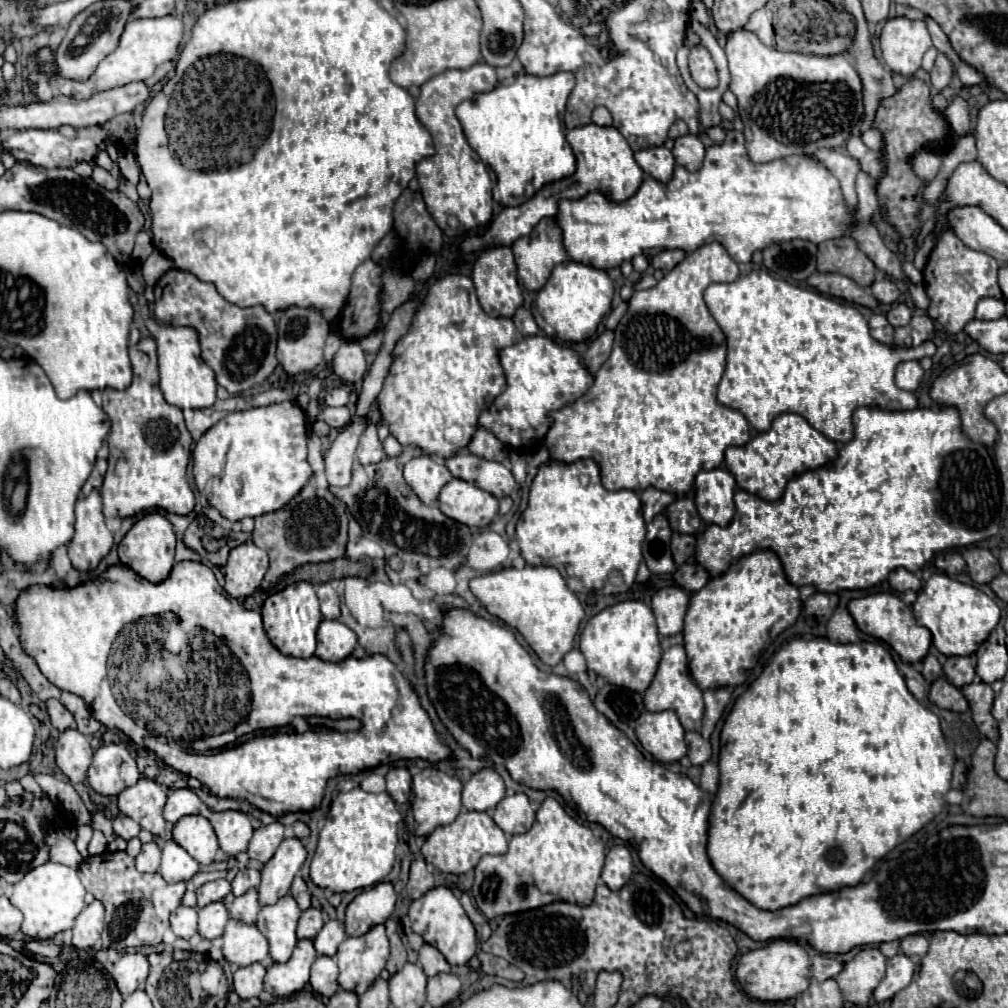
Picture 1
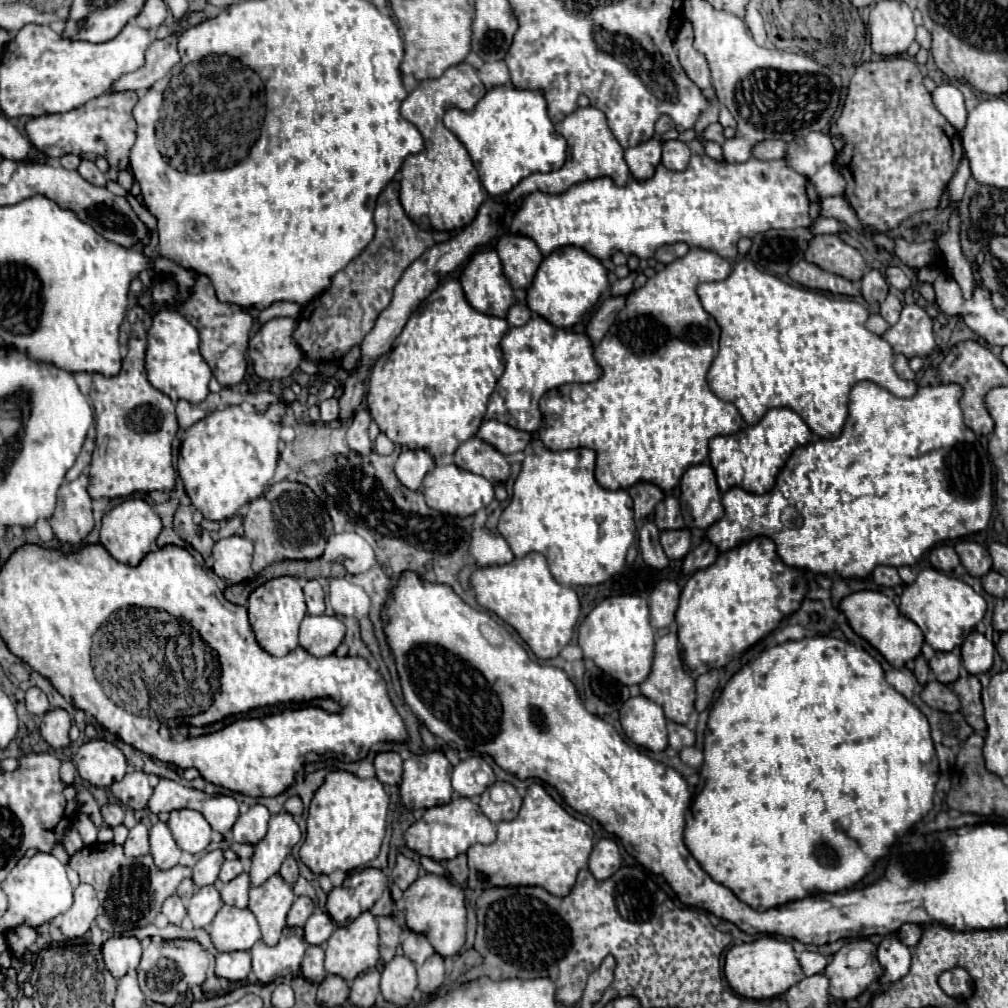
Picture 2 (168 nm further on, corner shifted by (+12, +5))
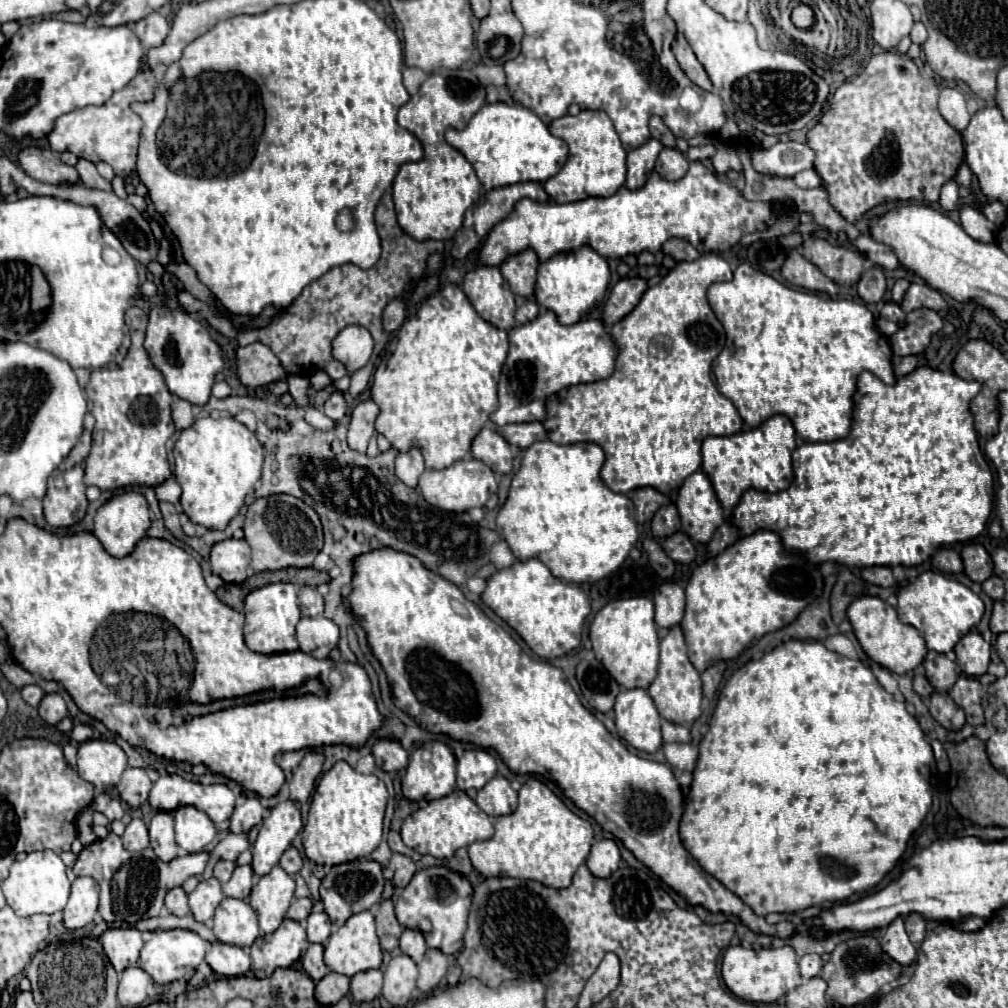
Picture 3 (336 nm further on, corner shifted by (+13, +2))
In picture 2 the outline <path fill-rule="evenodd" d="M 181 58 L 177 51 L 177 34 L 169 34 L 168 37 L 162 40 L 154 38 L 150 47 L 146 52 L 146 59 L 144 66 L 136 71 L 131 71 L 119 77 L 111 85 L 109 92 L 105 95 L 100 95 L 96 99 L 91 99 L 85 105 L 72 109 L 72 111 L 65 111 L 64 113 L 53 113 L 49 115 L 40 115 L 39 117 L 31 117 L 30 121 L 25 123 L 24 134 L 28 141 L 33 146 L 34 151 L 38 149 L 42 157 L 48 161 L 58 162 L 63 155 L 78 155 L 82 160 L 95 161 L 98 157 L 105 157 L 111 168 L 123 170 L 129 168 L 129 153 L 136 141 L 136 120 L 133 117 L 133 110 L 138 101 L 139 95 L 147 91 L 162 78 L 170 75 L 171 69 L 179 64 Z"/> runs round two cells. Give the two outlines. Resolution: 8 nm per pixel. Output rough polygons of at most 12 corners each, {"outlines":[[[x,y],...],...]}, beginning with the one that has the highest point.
{"outlines":[[[177,34],[154,38],[144,66],[119,77],[109,93],[141,95],[179,64]],[[105,93],[31,117],[24,134],[42,157],[129,168],[139,95]]]}

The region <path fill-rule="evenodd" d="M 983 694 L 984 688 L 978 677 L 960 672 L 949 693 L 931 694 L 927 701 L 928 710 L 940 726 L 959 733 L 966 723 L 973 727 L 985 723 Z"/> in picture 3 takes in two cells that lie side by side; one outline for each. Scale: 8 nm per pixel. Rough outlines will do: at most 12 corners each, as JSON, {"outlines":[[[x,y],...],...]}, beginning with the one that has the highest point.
{"outlines":[[[960,672],[948,696],[965,711],[966,723],[985,723],[984,688]],[[948,693],[931,694],[931,717],[947,730],[959,733],[965,711]]]}

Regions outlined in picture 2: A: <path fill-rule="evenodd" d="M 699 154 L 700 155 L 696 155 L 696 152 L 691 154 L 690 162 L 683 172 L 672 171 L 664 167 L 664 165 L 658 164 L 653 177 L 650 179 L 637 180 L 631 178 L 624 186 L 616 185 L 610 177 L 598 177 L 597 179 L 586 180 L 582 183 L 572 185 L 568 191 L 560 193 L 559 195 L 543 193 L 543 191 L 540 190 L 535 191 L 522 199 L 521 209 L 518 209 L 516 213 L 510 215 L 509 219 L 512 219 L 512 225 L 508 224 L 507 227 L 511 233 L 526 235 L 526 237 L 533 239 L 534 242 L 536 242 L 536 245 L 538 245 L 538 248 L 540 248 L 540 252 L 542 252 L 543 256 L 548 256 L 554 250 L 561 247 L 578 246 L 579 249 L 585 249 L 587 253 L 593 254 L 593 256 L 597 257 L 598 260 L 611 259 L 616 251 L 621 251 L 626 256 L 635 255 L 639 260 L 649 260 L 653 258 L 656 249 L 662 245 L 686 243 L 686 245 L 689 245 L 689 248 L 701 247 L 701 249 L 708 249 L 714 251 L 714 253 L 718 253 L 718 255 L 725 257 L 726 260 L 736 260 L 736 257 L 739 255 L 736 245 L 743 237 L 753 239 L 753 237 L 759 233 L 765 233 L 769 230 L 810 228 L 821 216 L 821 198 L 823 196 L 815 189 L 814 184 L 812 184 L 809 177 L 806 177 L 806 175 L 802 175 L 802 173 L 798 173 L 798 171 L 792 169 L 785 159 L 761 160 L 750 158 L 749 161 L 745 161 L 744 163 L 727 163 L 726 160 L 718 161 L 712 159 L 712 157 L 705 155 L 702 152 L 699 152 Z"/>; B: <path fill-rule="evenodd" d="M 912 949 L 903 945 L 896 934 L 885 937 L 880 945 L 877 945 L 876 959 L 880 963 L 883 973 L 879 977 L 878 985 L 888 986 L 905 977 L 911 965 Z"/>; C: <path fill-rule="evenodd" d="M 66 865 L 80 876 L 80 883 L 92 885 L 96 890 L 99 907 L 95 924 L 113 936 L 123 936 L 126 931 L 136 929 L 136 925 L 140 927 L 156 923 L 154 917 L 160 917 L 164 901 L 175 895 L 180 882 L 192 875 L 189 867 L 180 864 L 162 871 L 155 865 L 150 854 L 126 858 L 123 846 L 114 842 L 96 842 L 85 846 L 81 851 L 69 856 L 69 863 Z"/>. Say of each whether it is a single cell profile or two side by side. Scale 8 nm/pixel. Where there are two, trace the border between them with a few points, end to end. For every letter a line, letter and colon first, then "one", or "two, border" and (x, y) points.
A: one
B: one
C: one

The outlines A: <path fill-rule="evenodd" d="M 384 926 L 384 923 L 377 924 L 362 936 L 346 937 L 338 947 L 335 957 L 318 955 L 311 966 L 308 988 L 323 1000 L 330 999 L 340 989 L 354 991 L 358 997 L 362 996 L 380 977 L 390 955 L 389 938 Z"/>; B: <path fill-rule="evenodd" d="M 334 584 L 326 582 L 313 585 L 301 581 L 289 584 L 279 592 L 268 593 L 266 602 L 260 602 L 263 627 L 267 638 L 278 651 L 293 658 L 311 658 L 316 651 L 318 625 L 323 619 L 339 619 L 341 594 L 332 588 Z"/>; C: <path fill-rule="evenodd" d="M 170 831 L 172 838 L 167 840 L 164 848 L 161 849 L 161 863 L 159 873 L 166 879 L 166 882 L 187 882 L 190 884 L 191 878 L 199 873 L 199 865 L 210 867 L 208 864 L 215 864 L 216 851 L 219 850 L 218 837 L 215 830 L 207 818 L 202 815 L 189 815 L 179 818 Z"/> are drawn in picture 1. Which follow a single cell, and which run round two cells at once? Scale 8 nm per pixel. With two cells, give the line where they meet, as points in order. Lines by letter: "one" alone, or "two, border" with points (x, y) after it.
A: two, border (335, 957), (334, 960), (338, 969), (337, 984), (341, 988)
B: two, border (315, 585), (314, 590), (318, 600), (319, 612), (323, 618)
C: two, border (171, 839), (175, 840), (199, 864)

